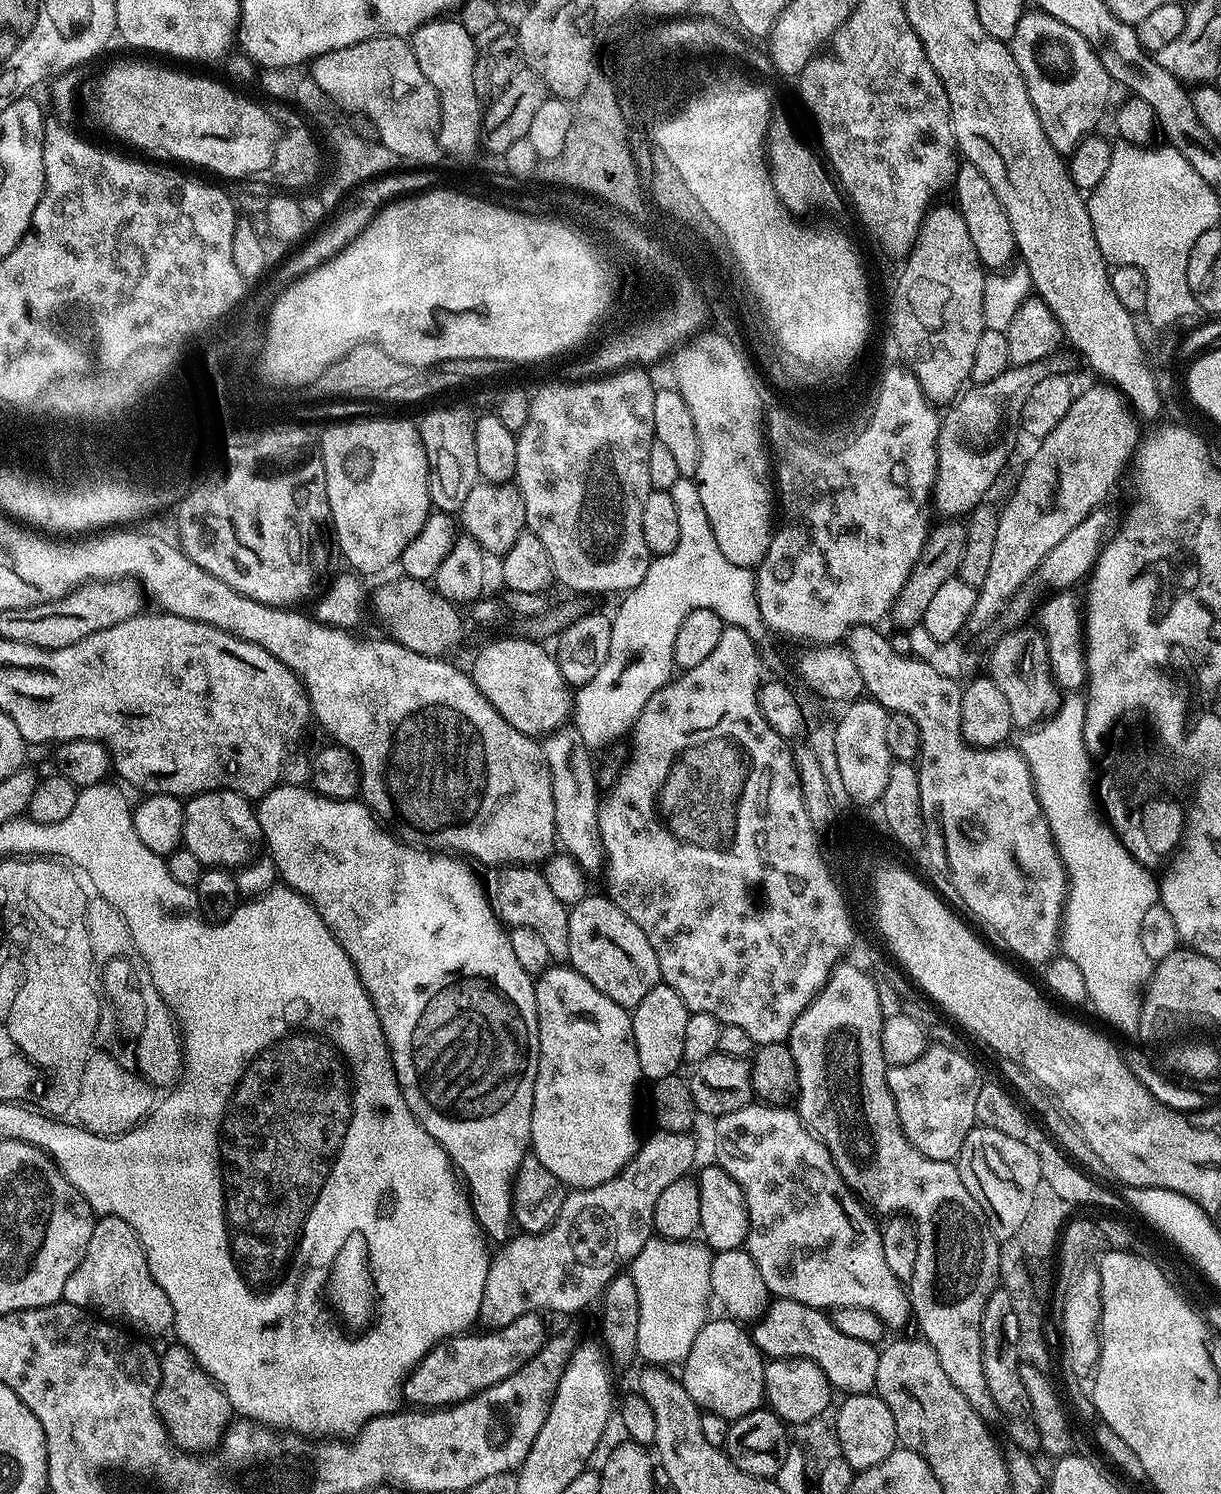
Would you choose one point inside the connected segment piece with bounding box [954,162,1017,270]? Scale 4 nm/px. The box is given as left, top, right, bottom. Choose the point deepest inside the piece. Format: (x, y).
(990, 230)

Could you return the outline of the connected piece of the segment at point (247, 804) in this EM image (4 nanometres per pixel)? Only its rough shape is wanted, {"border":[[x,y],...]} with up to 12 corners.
{"border":[[236,792],[184,805],[183,847],[229,870],[253,859],[260,823]]}

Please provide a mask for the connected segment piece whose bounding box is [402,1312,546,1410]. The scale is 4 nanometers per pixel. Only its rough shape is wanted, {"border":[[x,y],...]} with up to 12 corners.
{"border":[[535,1312],[434,1345],[404,1379],[420,1410],[468,1400],[526,1366]]}

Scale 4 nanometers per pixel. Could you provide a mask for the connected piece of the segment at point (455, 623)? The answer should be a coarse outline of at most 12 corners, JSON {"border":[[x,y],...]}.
{"border":[[388,580],[376,612],[391,639],[447,657],[464,636],[453,601],[422,580]]}

